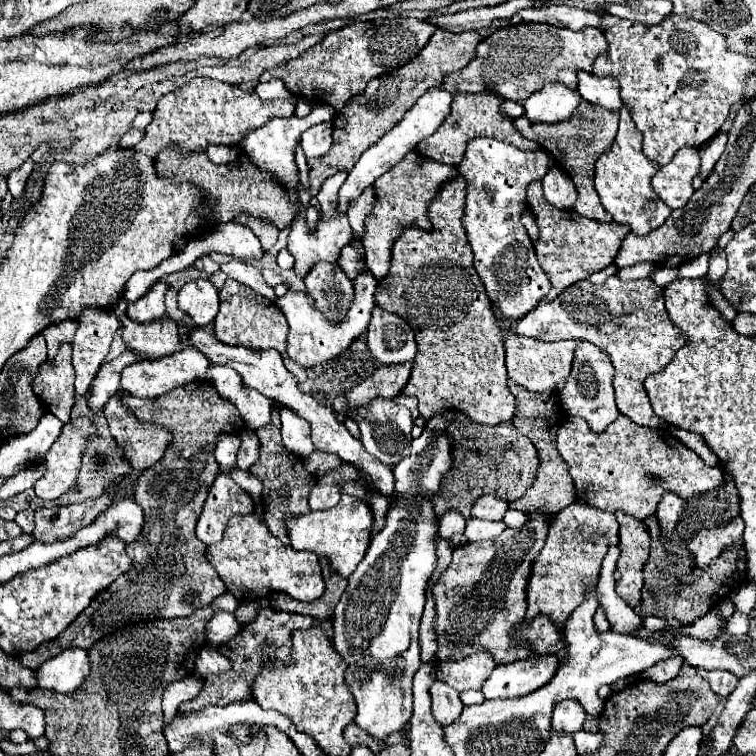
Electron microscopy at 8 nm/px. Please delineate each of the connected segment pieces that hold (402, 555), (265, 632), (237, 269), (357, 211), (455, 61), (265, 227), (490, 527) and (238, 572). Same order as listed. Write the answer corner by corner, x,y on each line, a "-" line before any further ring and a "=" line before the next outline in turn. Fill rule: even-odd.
447,407
441,413
437,413
433,419
425,423
423,433
413,439
411,455
401,459
393,467
395,475
395,493
389,499
389,509
385,517
385,527
373,535
369,551
365,559
357,565
357,569
349,577
349,585
345,593
341,595
341,601
335,607
333,613
333,645
339,657
347,663
345,671
345,683
349,685
351,695
355,697
357,715
353,723
369,733
379,743
385,743
385,739
395,733
409,727
413,709
411,709
411,681
417,669
421,667
419,659
419,621
425,607
425,591
429,585
429,579
437,567
435,551
437,551
437,531
439,531
439,519
433,511
433,493
441,489
441,481
451,469
453,461
453,445
451,437
443,427
449,427
451,421
455,421
461,415
461,411
=
271,607
261,609
261,613
257,615
257,619
251,625
241,627
241,631
227,643
221,645
221,653
227,655
233,663
233,669
227,675
219,675
219,677
205,677
205,685
201,689
201,693
179,705
179,713
195,713
201,711
205,707
211,705
229,705
235,701
249,701
253,699
253,681
257,677
257,671
267,665
285,665
285,661
289,661
289,651
291,651
291,633
301,629
309,629
317,625
317,621
313,621
313,617
305,617
299,613
285,613
285,611
275,611
=
233,259
233,261
225,263
225,265
221,265
221,271
227,273
231,279
235,279
235,281
239,281
239,283
251,287
255,293
267,297
269,301
275,301
275,299
277,299
273,287
269,287
269,285
263,281
261,271
259,271
255,265
247,263
247,261
=
369,185
369,189
365,189
365,193
361,193
361,197
353,201
353,205
349,205
347,213
353,231
353,241
361,241
361,237
365,235
365,225
373,213
375,201
377,201
377,191
373,185
=
437,29
425,49
407,65
401,69
395,69
389,75
381,75
373,81
367,83
365,91
361,95
355,95
351,101
345,103
343,111
338,115
338,119
333,121
333,144
331,151
325,157
309,159
309,181
311,181
311,191
307,193
301,187
301,203
307,207
309,197
317,195
321,189
323,181
337,171
349,171
361,157
365,149
369,149
373,143
377,143
393,125
397,125
407,109
415,105
415,101
429,89
435,87
443,81
443,75
453,73
463,69
475,55
475,47
481,41
481,37
475,31
463,31
463,33
451,33
445,29
=
239,215
239,217
235,217
233,221
249,227
249,229
257,235
257,239
261,241
263,251
269,251
269,249
275,245
279,233
277,233
277,229
275,229
271,223
261,221
261,219
255,219
255,217
251,217
251,215
=
471,519
465,527
465,537
469,541
485,541
485,539
495,539
505,531
503,523
491,523
491,521
481,521
481,519
=
253,513
231,517
223,539
207,547
207,559
225,581
227,591
233,593
239,603
267,597
273,591
283,591
297,601
315,601
325,591
317,555
311,551
295,551
291,545
283,545
269,533
263,519

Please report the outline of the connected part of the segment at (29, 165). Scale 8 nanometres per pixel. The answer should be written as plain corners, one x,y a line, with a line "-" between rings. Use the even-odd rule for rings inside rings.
27,159
27,161
21,165
21,169
13,171
13,173
9,175
7,183
9,183
9,191
11,191
11,195
13,195
15,199
23,197
23,191
25,191
25,185
27,185
27,179
29,179
31,171
33,171
33,161

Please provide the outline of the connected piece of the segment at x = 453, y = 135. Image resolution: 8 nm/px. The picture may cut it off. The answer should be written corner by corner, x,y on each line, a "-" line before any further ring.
489,91
457,95
457,99
453,101
455,113
451,113
433,135
423,139
417,145
417,149
421,153
425,153
425,157
429,157
429,159
435,159
435,161
447,163
447,165
455,165
455,167
461,163
467,143
475,137
491,137
491,139
497,139
497,141
503,141
503,143
511,143
521,151
539,151
541,147
535,141
519,135
519,131
513,127
511,117
499,113
499,103
501,103
501,97
497,97

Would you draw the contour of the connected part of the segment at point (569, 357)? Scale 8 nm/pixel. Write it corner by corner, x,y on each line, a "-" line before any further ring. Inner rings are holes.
509,335
505,339
505,361
507,361
507,373
509,379
519,383
521,387
537,393
561,393
567,375
571,373
571,363
573,363
573,353
581,339
565,339
565,341
555,341
555,343
545,343
537,341
531,337
517,337

